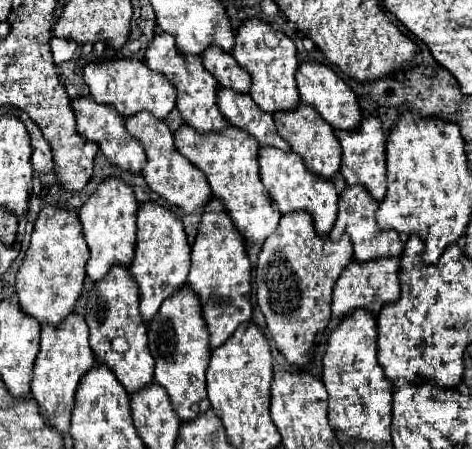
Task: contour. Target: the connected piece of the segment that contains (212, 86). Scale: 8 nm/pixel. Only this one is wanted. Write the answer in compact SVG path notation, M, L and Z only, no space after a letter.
M157 33L153 37L153 41L149 43L149 49L145 53L145 63L147 63L147 67L151 71L165 75L169 79L169 83L177 89L177 109L179 109L183 121L189 127L193 127L197 133L207 133L207 131L219 133L219 131L223 131L227 127L227 121L225 121L225 117L221 115L221 111L219 111L219 107L215 103L217 91L219 91L219 83L203 67L201 57L189 59L189 55L181 55L175 49L175 43L173 43L173 37L171 35Z

